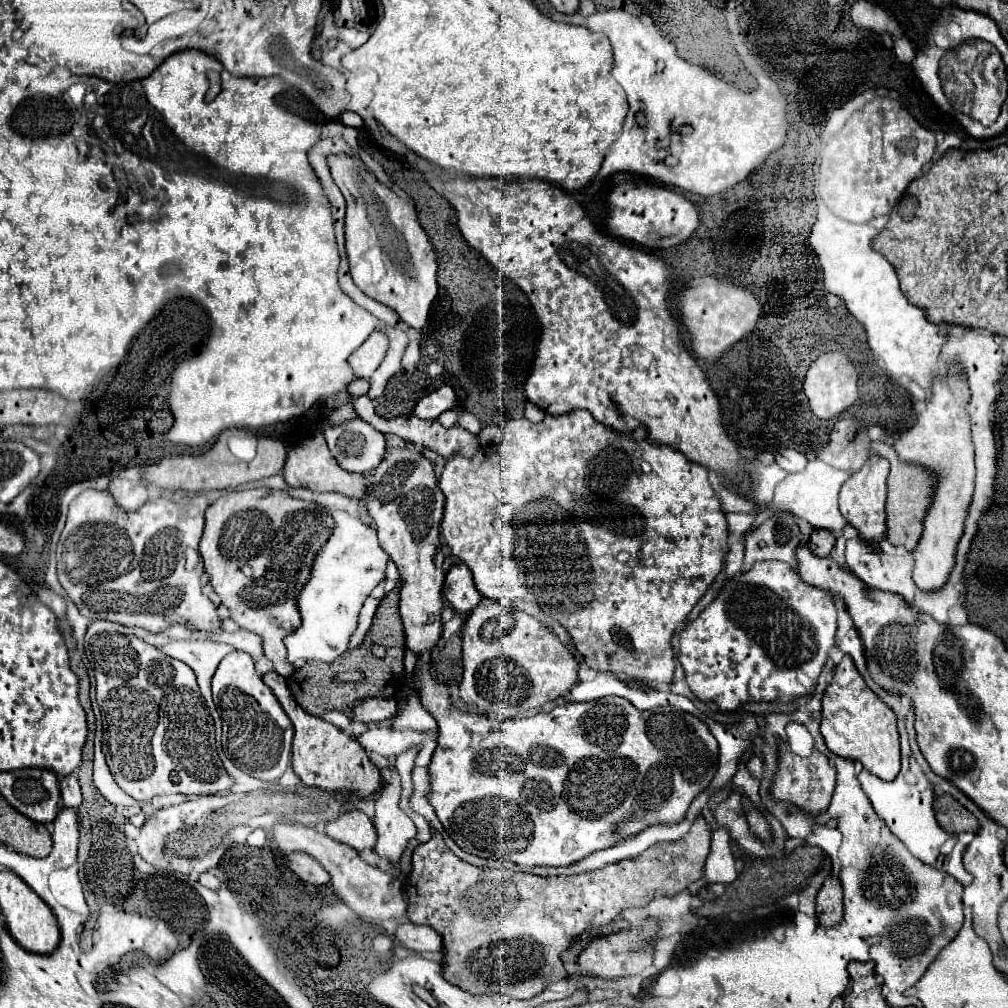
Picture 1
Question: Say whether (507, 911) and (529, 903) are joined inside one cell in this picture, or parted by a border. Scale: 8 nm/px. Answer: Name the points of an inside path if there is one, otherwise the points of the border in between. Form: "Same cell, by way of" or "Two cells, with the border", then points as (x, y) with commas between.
Same cell, by way of (519, 910)

